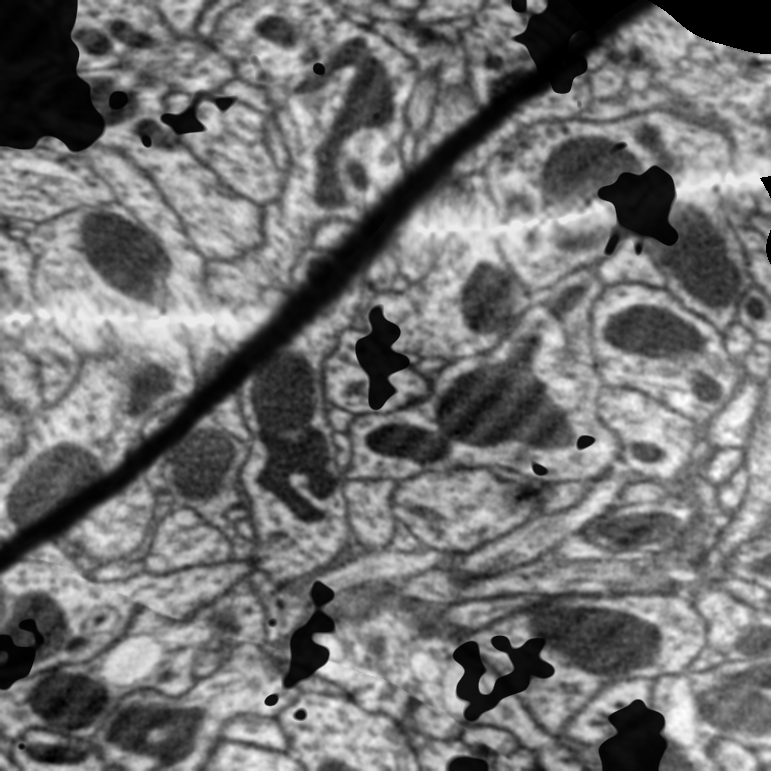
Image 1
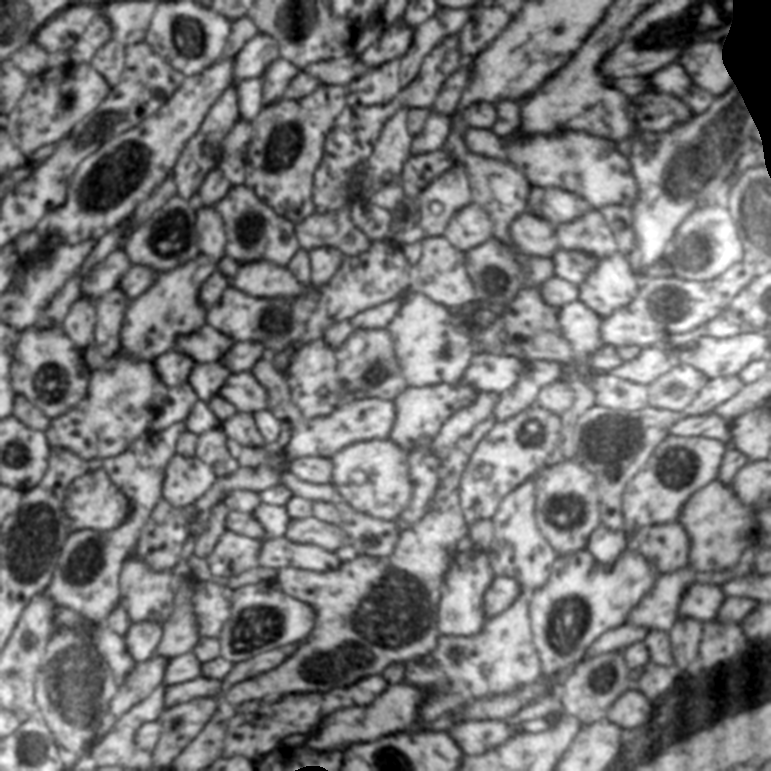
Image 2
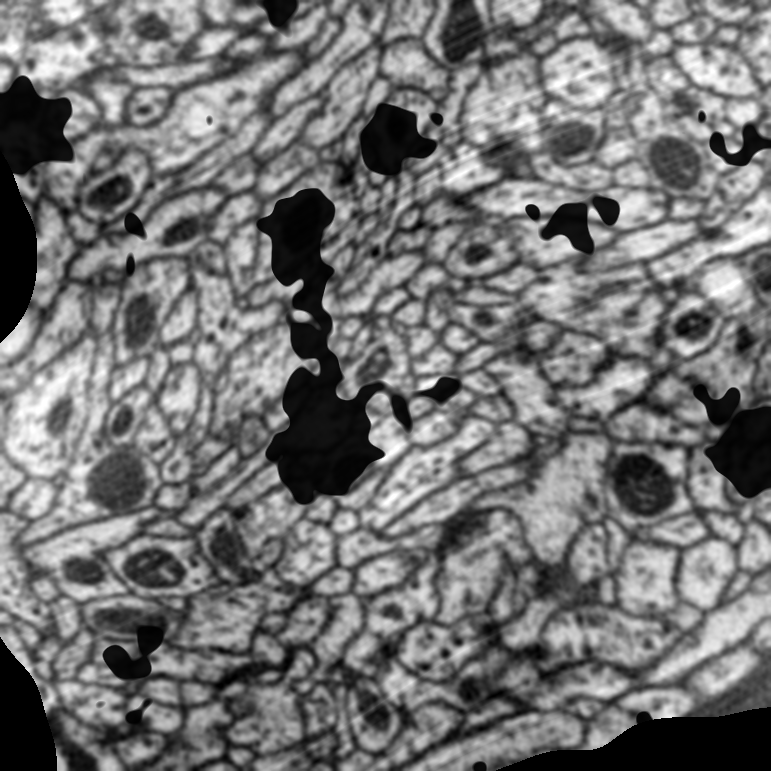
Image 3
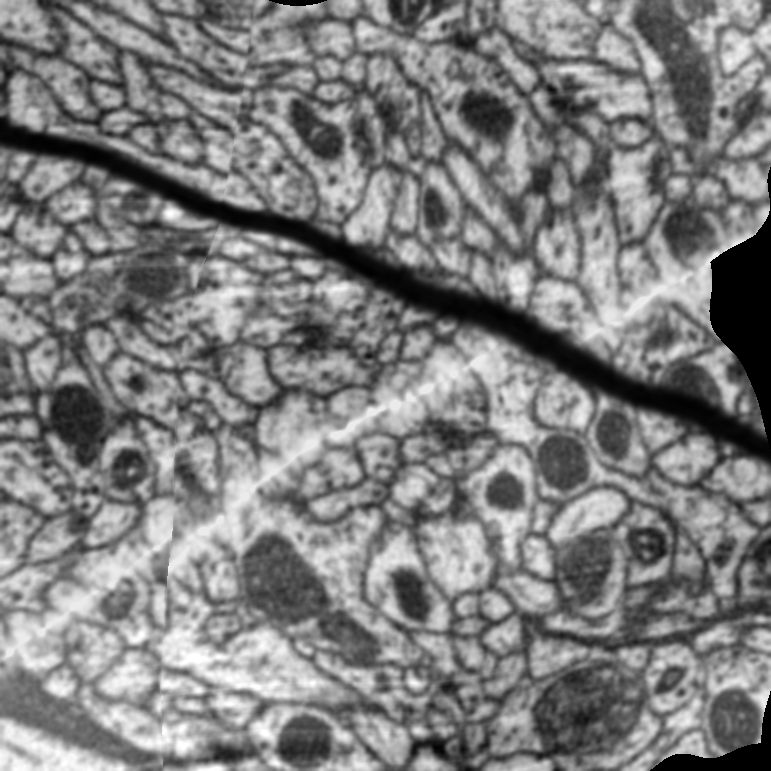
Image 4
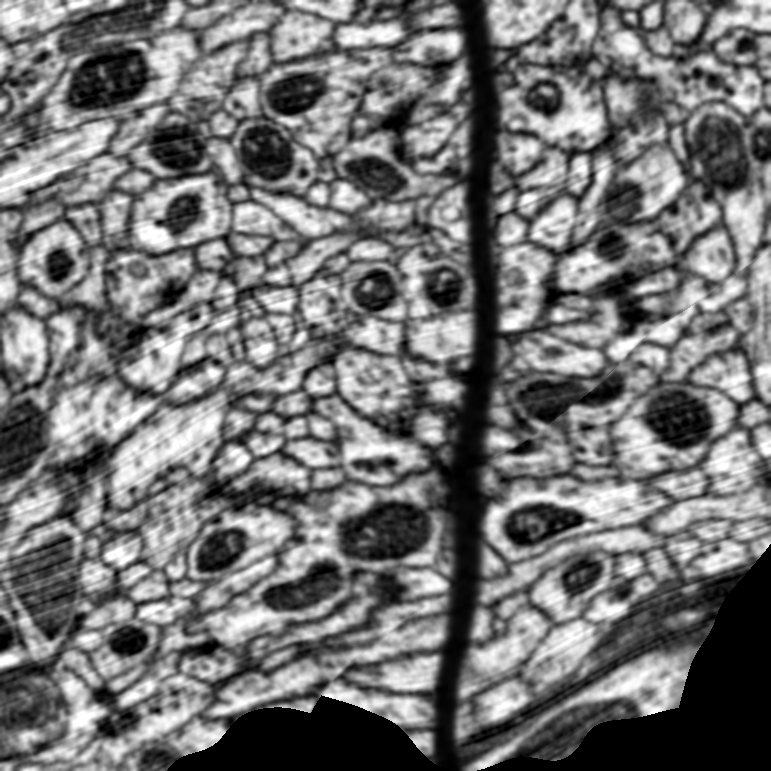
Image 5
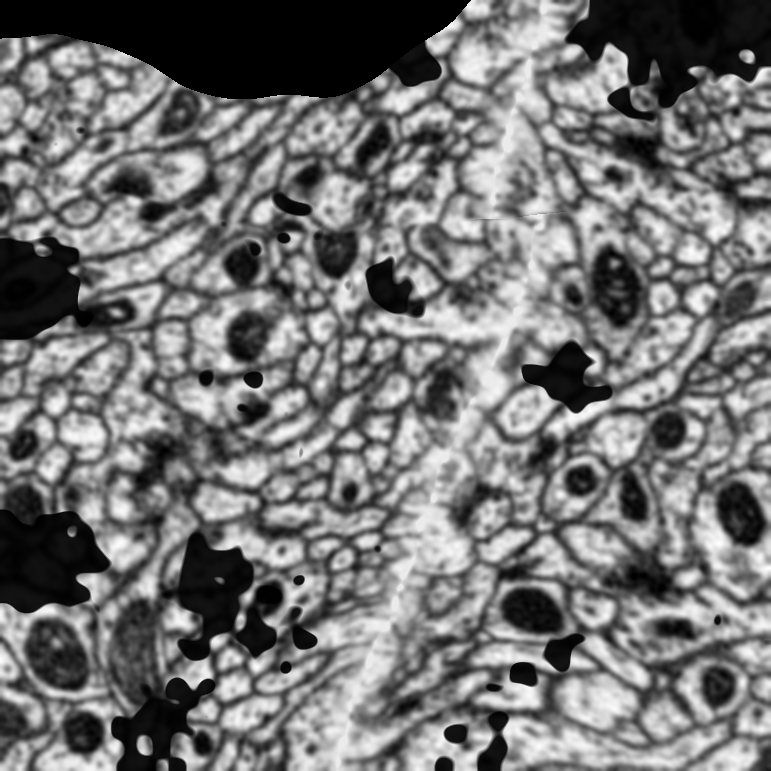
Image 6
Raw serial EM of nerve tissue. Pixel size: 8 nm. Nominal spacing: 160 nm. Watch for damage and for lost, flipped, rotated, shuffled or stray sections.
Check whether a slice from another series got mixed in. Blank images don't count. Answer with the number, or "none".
1

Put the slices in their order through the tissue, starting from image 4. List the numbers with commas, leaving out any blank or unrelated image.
4, 2, 5, 6, 3

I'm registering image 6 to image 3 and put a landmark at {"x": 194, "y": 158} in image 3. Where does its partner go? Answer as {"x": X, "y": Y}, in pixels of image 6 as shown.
{"x": 124, "y": 262}

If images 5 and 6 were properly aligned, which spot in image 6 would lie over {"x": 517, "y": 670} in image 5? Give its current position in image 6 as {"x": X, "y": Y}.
{"x": 630, "y": 767}

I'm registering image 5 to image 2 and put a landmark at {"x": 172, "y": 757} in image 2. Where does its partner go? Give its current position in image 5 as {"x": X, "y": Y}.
{"x": 115, "y": 672}

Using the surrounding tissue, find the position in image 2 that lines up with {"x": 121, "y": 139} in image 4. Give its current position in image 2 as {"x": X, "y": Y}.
{"x": 456, "y": 158}

